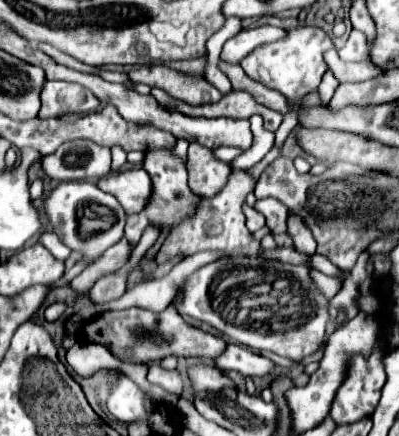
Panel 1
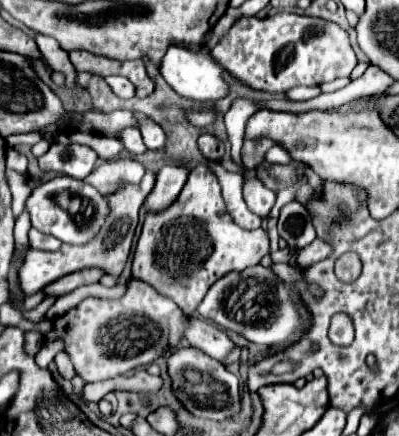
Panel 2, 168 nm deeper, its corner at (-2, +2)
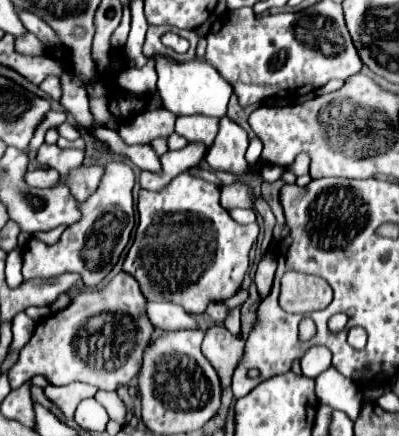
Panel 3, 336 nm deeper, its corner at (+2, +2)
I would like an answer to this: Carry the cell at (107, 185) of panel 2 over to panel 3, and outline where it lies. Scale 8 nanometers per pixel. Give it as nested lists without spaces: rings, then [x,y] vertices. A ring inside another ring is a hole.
[[[81,166],[75,172],[71,172],[67,178],[61,178],[61,182],[65,182],[71,188],[71,194],[79,200],[85,202],[99,186],[101,176],[105,174],[103,166]]]

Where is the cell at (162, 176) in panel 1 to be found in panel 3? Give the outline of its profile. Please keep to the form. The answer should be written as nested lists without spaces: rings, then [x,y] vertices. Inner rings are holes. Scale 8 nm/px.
[[[113,160],[105,168],[105,176],[95,194],[91,194],[83,204],[83,218],[69,226],[57,244],[47,246],[39,240],[29,240],[23,250],[23,278],[55,278],[65,272],[81,274],[85,286],[97,286],[117,264],[121,252],[125,250],[131,230],[135,226],[135,208],[133,208],[133,186],[135,172],[129,164]]]

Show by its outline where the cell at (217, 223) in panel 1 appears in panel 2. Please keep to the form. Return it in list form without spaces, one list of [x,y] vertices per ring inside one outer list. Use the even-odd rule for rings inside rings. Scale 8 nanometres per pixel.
[[[199,164],[191,170],[187,184],[183,186],[181,194],[177,200],[167,206],[161,212],[147,212],[145,222],[141,228],[141,236],[135,248],[133,264],[131,264],[131,274],[133,278],[139,278],[147,284],[151,284],[161,296],[171,298],[187,316],[195,314],[199,302],[203,300],[205,292],[225,274],[229,272],[243,272],[249,266],[259,264],[259,260],[269,254],[269,236],[263,228],[257,230],[243,230],[233,222],[229,216],[225,202],[221,198],[221,186],[213,172],[205,166]]]

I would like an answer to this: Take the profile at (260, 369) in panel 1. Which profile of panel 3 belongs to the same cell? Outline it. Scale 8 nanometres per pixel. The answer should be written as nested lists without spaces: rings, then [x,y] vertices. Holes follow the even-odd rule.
[[[149,302],[147,314],[149,314],[149,320],[153,322],[153,326],[159,330],[165,330],[165,332],[199,328],[199,324],[193,320],[193,316],[187,314],[181,306],[173,304],[173,302]]]

